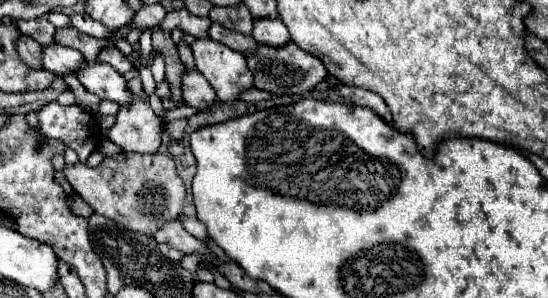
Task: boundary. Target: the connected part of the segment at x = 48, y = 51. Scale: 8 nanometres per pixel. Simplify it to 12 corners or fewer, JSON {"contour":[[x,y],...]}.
{"contour":[[42,48],[42,66],[56,76],[74,74],[84,56],[74,48]]}

